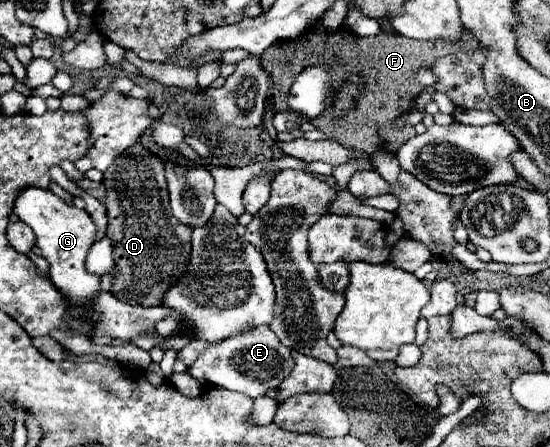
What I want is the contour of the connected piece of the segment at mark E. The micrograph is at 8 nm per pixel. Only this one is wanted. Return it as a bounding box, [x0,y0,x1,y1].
[188,326,294,398]

